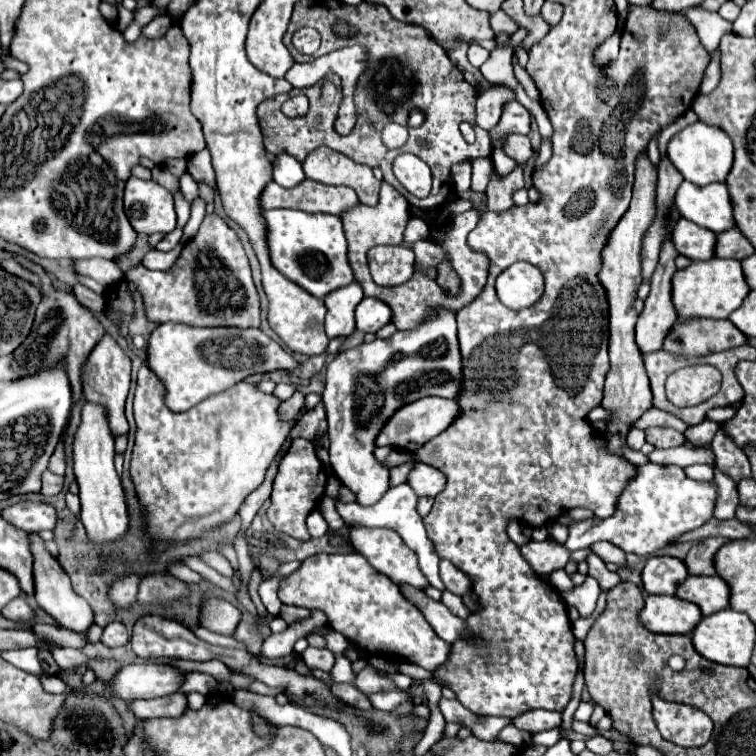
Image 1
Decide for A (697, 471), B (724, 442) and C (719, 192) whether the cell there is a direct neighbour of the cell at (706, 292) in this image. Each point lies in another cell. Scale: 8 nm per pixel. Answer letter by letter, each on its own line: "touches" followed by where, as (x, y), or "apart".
A: apart
B: apart
C: apart

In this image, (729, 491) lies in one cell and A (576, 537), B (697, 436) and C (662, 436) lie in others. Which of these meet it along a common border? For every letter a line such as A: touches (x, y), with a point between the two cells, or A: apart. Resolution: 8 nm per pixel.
A: touches (716, 498)
B: apart
C: apart

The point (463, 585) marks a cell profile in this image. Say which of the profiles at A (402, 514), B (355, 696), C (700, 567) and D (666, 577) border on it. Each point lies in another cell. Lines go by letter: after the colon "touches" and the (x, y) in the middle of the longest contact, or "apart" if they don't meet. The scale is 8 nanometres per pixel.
A: touches (440, 576)
B: apart
C: apart
D: apart

